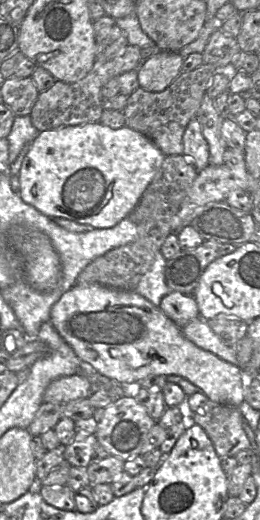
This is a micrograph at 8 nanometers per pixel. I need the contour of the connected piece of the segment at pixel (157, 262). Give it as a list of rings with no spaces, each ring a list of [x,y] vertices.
[[[158,253],[150,269],[133,290],[155,306],[159,306],[163,297],[171,292],[165,283],[166,262],[161,253]]]

